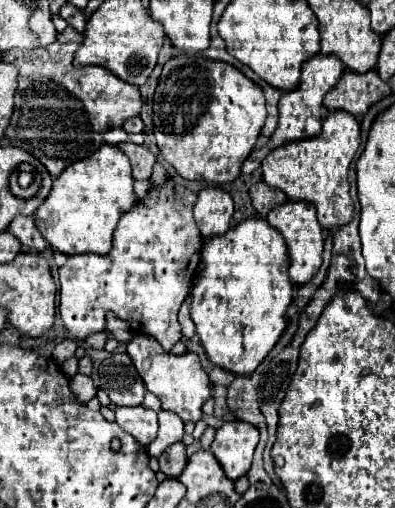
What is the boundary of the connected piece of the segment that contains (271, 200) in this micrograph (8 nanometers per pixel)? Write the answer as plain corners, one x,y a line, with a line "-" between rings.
257,182
249,188
249,194
251,194
251,200
253,200
253,208
257,210
259,216
267,216
271,208
287,202
287,194
277,190
277,188
271,188
267,186
265,182

